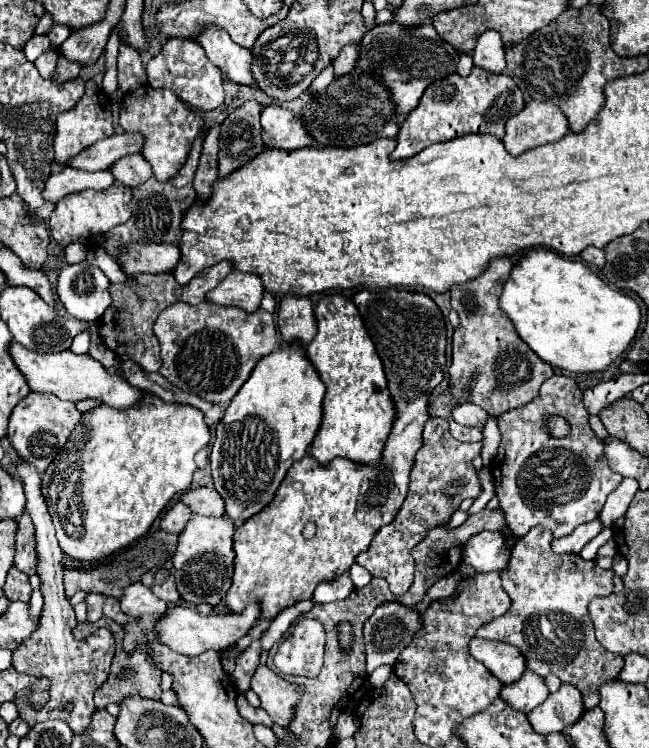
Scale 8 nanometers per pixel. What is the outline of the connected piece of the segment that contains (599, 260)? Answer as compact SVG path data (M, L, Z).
M588 246L582 250L582 260L586 260L588 264L596 264L596 266L604 266L606 264L606 256L604 256L604 250L596 248L596 246Z

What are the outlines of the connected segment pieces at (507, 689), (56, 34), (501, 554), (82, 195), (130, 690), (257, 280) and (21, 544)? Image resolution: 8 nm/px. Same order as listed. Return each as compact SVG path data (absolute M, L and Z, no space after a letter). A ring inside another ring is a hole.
M528 670L524 678L520 678L520 682L514 682L512 686L504 686L500 698L508 702L514 710L530 714L536 706L540 706L548 698L548 694L550 692L546 688L544 678Z
M56 24L50 32L48 32L48 36L50 36L50 40L52 40L52 46L54 48L58 48L68 36L70 36L70 32L72 32L72 28L68 30L68 26L62 26L62 24Z
M480 532L464 544L462 558L466 564L474 566L476 572L492 572L504 570L510 560L510 550L500 532Z
M114 182L108 190L102 190L102 192L84 190L84 192L68 194L68 198L62 198L56 204L56 210L52 212L52 220L48 220L50 234L64 248L72 242L106 234L112 226L128 222L128 218L132 216L130 200L132 200L132 190L120 182Z
M102 620L98 624L80 624L78 626L78 632L76 632L76 638L82 636L86 638L90 632L94 632L98 626L106 626L114 638L116 638L116 654L114 654L114 660L112 660L112 668L110 668L110 676L108 680L96 690L96 696L94 696L94 702L96 702L96 708L106 708L108 702L118 702L122 704L124 698L130 698L130 696L140 696L140 698L152 698L152 700L160 700L162 696L162 688L160 688L160 680L162 680L162 670L160 666L156 666L156 662L152 660L152 654L148 652L148 646L140 646L134 650L134 654L126 654L126 650L122 648L122 642L124 642L124 628L120 624L116 624L114 620ZM94 628L94 630L92 630Z
M230 272L214 290L206 294L206 300L222 306L238 306L246 312L256 312L264 296L262 278L252 272Z
M24 512L18 518L18 530L16 530L16 554L14 554L14 566L22 572L34 574L36 572L36 550L34 550L34 524L28 518L28 512Z

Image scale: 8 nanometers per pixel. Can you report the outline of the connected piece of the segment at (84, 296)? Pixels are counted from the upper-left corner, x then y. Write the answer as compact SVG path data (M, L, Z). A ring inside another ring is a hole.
M88 262L66 266L58 276L56 292L64 308L84 322L100 320L112 304L108 276Z

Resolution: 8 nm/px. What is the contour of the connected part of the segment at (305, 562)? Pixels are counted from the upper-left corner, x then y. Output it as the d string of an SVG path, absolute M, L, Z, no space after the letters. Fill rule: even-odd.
M360 290L354 296L354 304L366 324L370 338L376 344L378 356L384 364L388 376L388 388L398 408L396 426L388 436L384 446L384 458L376 470L368 470L368 466L356 466L346 458L338 458L332 466L316 466L310 456L294 462L288 470L284 482L276 490L274 500L256 516L248 518L236 528L234 534L234 576L232 586L226 594L226 604L232 612L244 612L250 602L260 604L260 618L272 620L282 608L294 606L300 600L310 600L316 586L320 582L330 582L340 574L348 572L348 568L356 562L356 556L368 550L374 534L392 518L396 510L402 506L408 492L408 474L414 464L414 454L422 446L422 430L428 422L428 398L432 390L442 382L446 368L446 324L442 312L424 292L408 292L408 290ZM306 524L316 526L316 534L306 538L302 532Z

